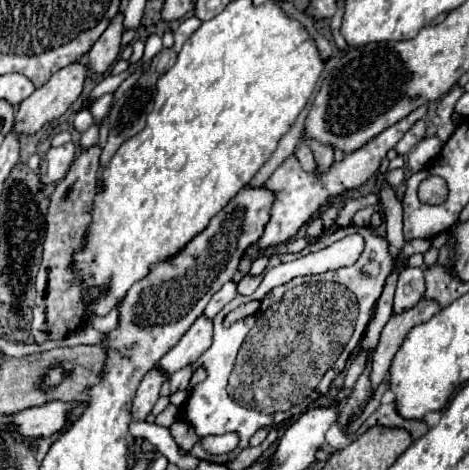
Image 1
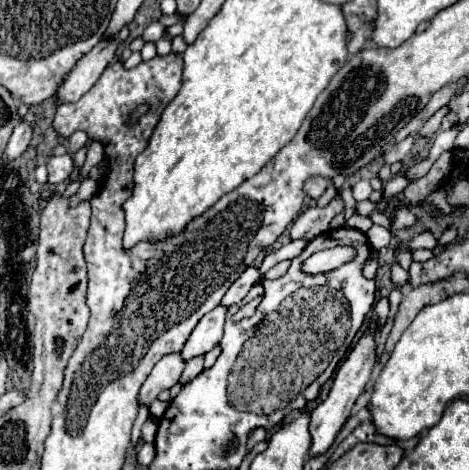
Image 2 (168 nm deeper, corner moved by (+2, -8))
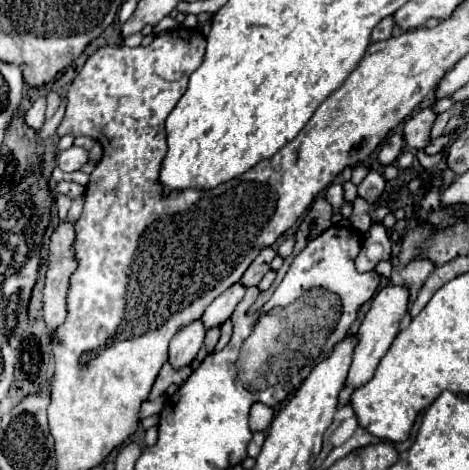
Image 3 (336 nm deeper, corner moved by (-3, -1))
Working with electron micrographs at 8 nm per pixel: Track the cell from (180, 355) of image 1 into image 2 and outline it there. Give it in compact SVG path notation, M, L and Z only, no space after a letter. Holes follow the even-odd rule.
M217 306L215 310L207 312L199 324L195 326L195 330L191 332L187 344L181 350L183 360L191 360L195 356L205 356L209 350L213 350L223 336L223 322L225 322L225 306Z

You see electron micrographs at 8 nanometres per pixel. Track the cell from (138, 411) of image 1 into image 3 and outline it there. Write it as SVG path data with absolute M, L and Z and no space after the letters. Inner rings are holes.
M200 319L188 323L184 329L180 329L172 343L170 343L170 363L180 369L180 367L186 367L194 361L196 353L200 351L200 345L204 341L204 335L206 335L206 327Z

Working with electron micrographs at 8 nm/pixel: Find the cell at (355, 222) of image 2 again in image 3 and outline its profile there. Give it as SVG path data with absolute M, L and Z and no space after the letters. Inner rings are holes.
M368 171L368 175L358 185L358 195L364 197L368 203L374 203L384 193L384 177L378 171Z

